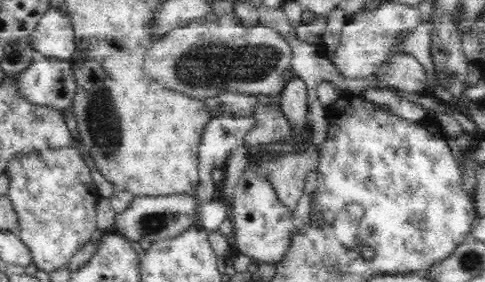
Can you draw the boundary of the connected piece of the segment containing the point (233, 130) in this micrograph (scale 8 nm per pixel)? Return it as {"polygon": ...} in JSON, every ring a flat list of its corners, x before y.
{"polygon":[[254,103,249,106,249,109,242,109,234,112,234,114,220,114,213,117,204,126,202,134,199,136,199,143,197,144,198,166,199,166,199,183,197,184,196,193,200,197,215,196,215,187,210,172,214,168,222,168,227,164,228,156,243,146,244,138,248,136,248,132,256,130,262,122,262,116,258,112,258,104]]}

